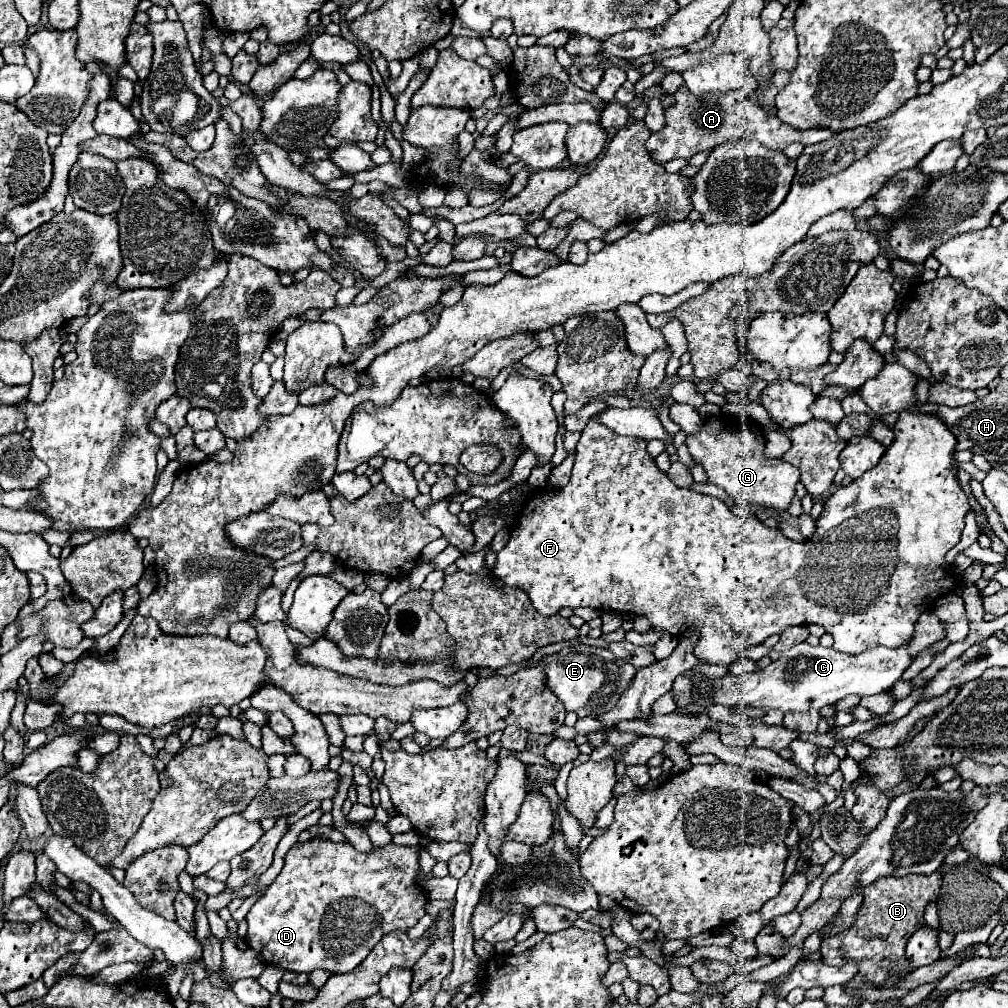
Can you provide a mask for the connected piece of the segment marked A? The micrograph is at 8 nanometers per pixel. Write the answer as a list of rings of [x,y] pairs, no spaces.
[[[681,85],[675,93],[675,103],[665,109],[665,127],[657,133],[651,133],[645,147],[655,163],[665,163],[675,157],[689,159],[695,153],[713,149],[719,143],[731,141],[731,139],[757,139],[767,149],[779,149],[783,151],[791,143],[803,143],[813,145],[829,139],[833,133],[827,129],[807,129],[797,131],[791,125],[785,125],[775,115],[767,115],[763,109],[759,109],[751,99],[749,93],[737,89],[727,93],[707,93],[707,97],[695,97],[685,85]]]

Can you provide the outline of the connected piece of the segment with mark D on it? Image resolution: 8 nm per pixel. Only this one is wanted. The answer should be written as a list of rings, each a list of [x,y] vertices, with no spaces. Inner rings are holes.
[[[311,839],[307,843],[295,843],[289,853],[285,855],[285,865],[283,865],[283,871],[277,875],[277,879],[267,887],[265,895],[251,907],[251,911],[247,913],[245,921],[249,925],[247,929],[247,943],[251,949],[259,951],[261,957],[265,959],[265,963],[273,965],[273,967],[281,967],[285,971],[295,971],[295,973],[311,973],[315,969],[323,969],[323,971],[329,971],[333,975],[337,973],[349,973],[353,971],[367,955],[369,955],[369,949],[373,949],[373,945],[389,931],[409,931],[423,915],[425,915],[425,905],[427,905],[427,895],[425,891],[417,885],[417,875],[421,873],[421,867],[419,867],[419,851],[421,847],[415,845],[415,847],[403,847],[403,845],[395,845],[393,841],[383,845],[383,847],[373,847],[369,853],[361,853],[357,851],[349,841],[343,841],[343,843],[333,843],[329,839]]]

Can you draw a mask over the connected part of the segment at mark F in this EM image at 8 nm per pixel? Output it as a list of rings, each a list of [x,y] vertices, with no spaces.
[[[903,411],[893,425],[895,439],[881,461],[851,485],[837,489],[825,501],[827,507],[815,523],[815,535],[825,541],[829,529],[841,529],[845,521],[865,517],[865,513],[873,513],[873,509],[889,509],[893,517],[897,517],[897,533],[893,533],[897,565],[893,565],[893,573],[881,581],[881,589],[869,593],[869,601],[865,601],[861,609],[821,605],[817,597],[809,597],[809,591],[801,585],[801,569],[809,565],[809,553],[813,553],[815,545],[813,539],[795,543],[785,537],[781,529],[769,529],[755,517],[735,517],[717,497],[677,487],[667,473],[655,465],[645,439],[617,435],[599,423],[599,415],[601,413],[595,413],[581,433],[567,487],[557,487],[555,493],[531,495],[517,513],[507,545],[497,553],[493,575],[511,587],[527,591],[533,607],[541,615],[557,615],[563,607],[591,607],[597,611],[645,615],[653,627],[665,629],[671,635],[681,635],[689,627],[695,627],[701,631],[695,657],[707,663],[729,665],[737,661],[747,647],[759,645],[769,635],[783,633],[791,625],[805,623],[823,625],[825,631],[833,635],[835,649],[843,653],[859,653],[873,645],[903,645],[913,635],[913,625],[927,605],[932,609],[937,597],[953,591],[959,583],[954,573],[943,567],[943,559],[945,553],[959,543],[965,515],[971,507],[957,479],[957,461],[953,459],[957,439],[933,413]]]

